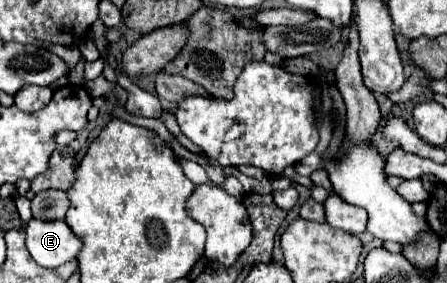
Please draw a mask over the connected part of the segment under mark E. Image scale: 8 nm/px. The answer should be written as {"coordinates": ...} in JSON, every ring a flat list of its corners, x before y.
{"coordinates":[[33,217,23,229,27,235,27,251,41,267,59,267,75,259,81,249,81,241,65,221,41,221]]}

